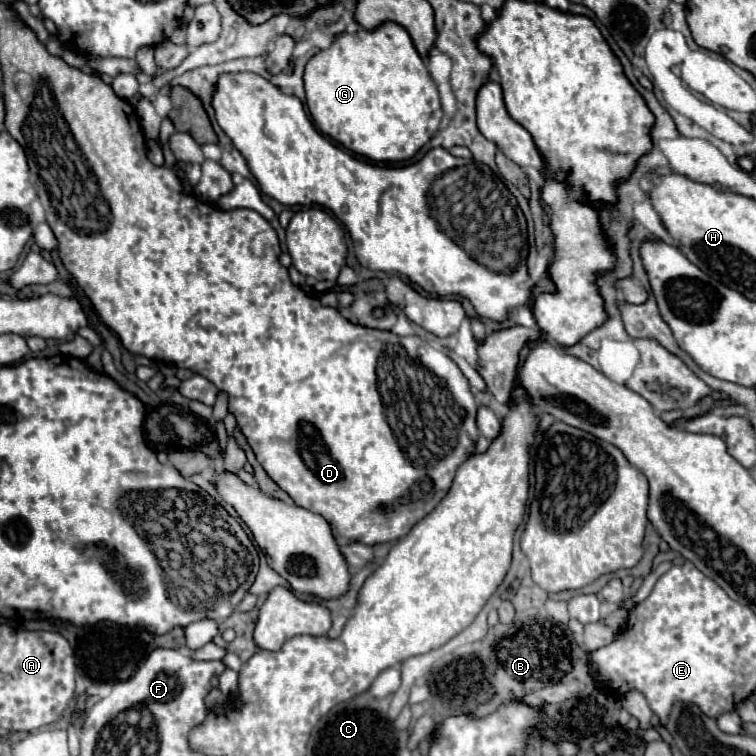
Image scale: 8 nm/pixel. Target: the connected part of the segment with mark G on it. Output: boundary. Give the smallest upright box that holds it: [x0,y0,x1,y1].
[304,22,444,162]

